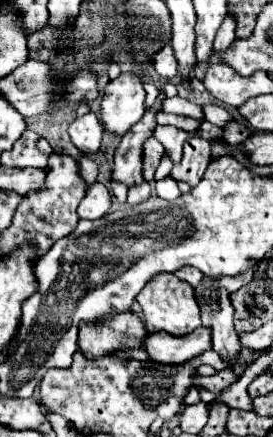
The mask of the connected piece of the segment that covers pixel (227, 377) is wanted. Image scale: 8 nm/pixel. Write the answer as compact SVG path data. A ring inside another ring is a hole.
M221 369L213 377L195 377L193 383L195 383L195 387L203 387L203 389L213 391L215 395L221 395L235 381L237 381L237 375L231 369Z

